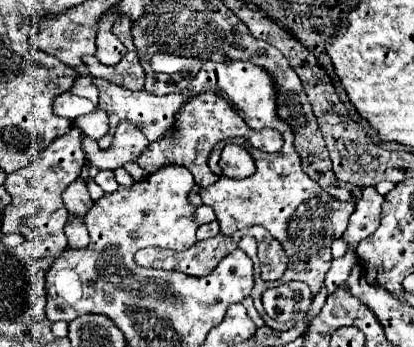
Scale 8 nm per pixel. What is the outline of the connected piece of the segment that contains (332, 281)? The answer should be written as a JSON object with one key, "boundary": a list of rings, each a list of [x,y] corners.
{"boundary":[[[347,249],[343,257],[333,259],[333,265],[331,265],[331,269],[327,271],[327,277],[325,277],[325,285],[327,285],[329,293],[333,293],[333,287],[335,287],[335,285],[345,283],[345,279],[349,277],[351,267],[353,267],[355,263],[357,263],[357,255],[355,255],[353,249]]]}

